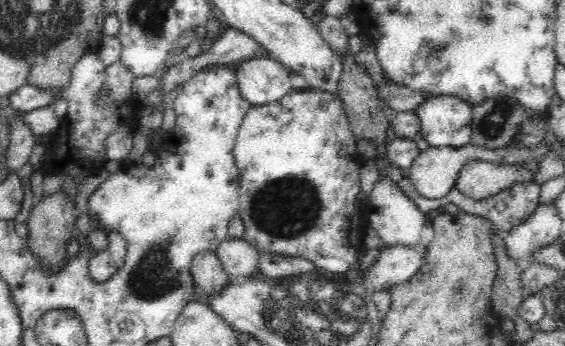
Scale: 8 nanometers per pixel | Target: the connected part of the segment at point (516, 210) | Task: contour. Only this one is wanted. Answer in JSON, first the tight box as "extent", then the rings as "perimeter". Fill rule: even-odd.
{"extent":[387,165,540,234],"perimeter":[[[391,165],[387,169],[387,177],[392,181],[405,195],[408,196],[409,200],[417,206],[423,214],[427,214],[433,210],[439,210],[445,208],[450,204],[459,207],[459,210],[470,215],[479,217],[485,217],[494,224],[494,227],[498,233],[505,234],[511,231],[513,227],[523,223],[529,215],[532,215],[539,206],[539,192],[540,184],[533,181],[515,182],[508,188],[499,190],[497,195],[491,196],[491,200],[475,201],[469,197],[465,197],[460,191],[451,188],[443,197],[440,198],[424,198],[415,188],[413,187],[412,180],[410,178],[410,171],[408,169],[401,169]]]}

